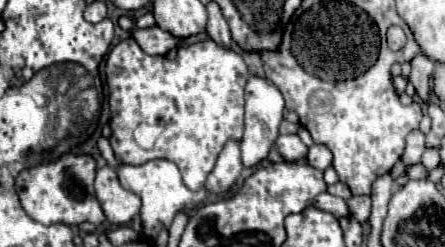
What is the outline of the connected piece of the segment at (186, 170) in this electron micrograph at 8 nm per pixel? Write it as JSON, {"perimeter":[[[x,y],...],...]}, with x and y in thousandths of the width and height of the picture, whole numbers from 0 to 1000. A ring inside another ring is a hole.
{"perimeter":[[[283,154],[261,178],[238,243],[238,340],[247,364],[247,445],[252,445],[252,559],[247,583],[256,599],[261,640],[274,664],[324,664],[328,648],[369,640],[391,656],[404,696],[409,729],[427,769],[449,769],[463,737],[463,713],[476,696],[490,623],[499,615],[512,567],[539,567],[548,534],[548,348],[557,332],[557,275],[526,202],[503,202],[481,162],[454,162],[427,178],[418,194],[400,194],[391,243],[373,227],[337,227],[319,211],[301,154]],[[319,494],[333,502],[387,502],[400,534],[387,559],[360,567],[351,599],[324,607],[301,575],[301,518]]]}

